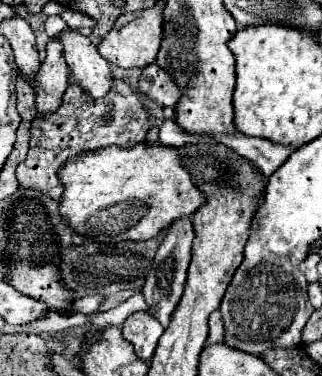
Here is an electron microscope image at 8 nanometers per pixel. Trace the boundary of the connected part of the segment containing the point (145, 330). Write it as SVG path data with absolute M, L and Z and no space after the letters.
M134 312L122 324L124 338L134 346L138 358L150 360L164 328L148 312Z

